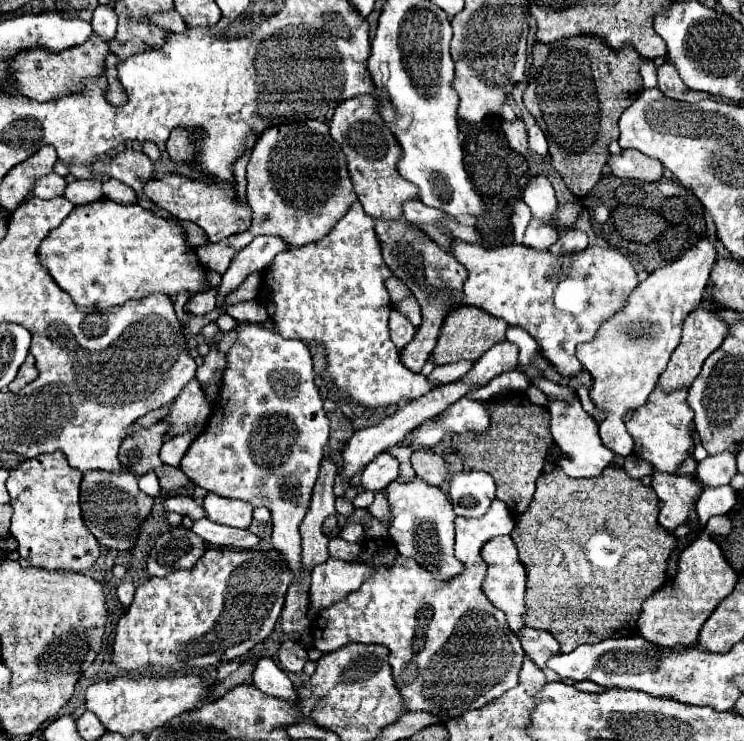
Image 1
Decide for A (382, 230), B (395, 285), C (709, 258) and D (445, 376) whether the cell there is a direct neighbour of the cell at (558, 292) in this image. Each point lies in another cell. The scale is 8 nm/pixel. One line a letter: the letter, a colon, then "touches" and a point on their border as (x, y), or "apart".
A: touches (465, 278)
B: apart
C: touches (602, 325)
D: apart

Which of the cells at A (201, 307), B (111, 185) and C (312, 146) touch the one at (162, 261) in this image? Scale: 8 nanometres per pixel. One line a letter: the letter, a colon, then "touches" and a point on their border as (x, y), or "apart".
A: touches (201, 290)
B: touches (119, 203)
C: touches (199, 260)

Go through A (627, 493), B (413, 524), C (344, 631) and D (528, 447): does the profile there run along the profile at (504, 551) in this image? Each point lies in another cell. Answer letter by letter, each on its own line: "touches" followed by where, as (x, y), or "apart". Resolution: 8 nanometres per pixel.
A: touches (525, 577)
B: apart
C: touches (485, 578)
D: apart

